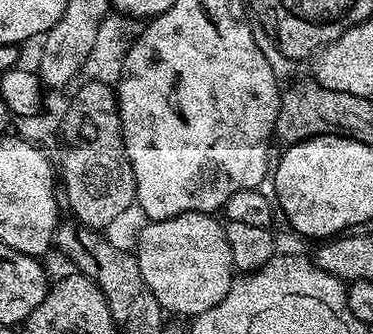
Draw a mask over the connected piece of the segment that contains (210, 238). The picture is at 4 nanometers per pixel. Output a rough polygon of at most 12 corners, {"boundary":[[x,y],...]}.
{"boundary":[[208,212],[152,220],[135,250],[158,303],[194,317],[235,280]]}

